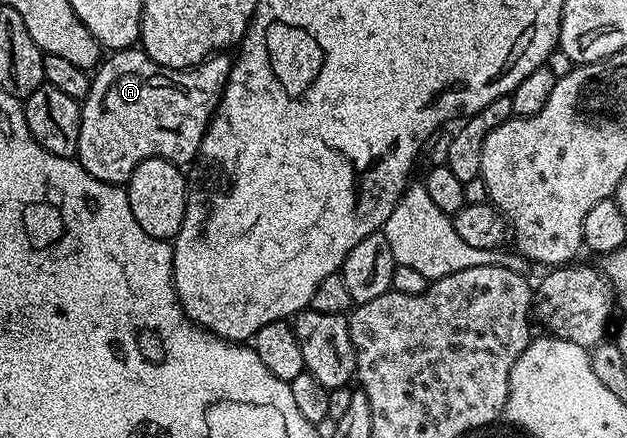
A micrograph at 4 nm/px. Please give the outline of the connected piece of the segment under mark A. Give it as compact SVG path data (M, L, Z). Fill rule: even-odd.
M143 48L118 49L109 59L101 60L92 77L90 91L84 96L80 106L80 130L76 157L80 166L94 179L109 181L112 185L124 185L132 178L132 172L151 157L161 157L184 167L195 162L200 152L200 144L212 116L220 105L220 96L228 82L233 58L228 55L213 55L201 65L191 69L171 69L162 67L150 59Z

